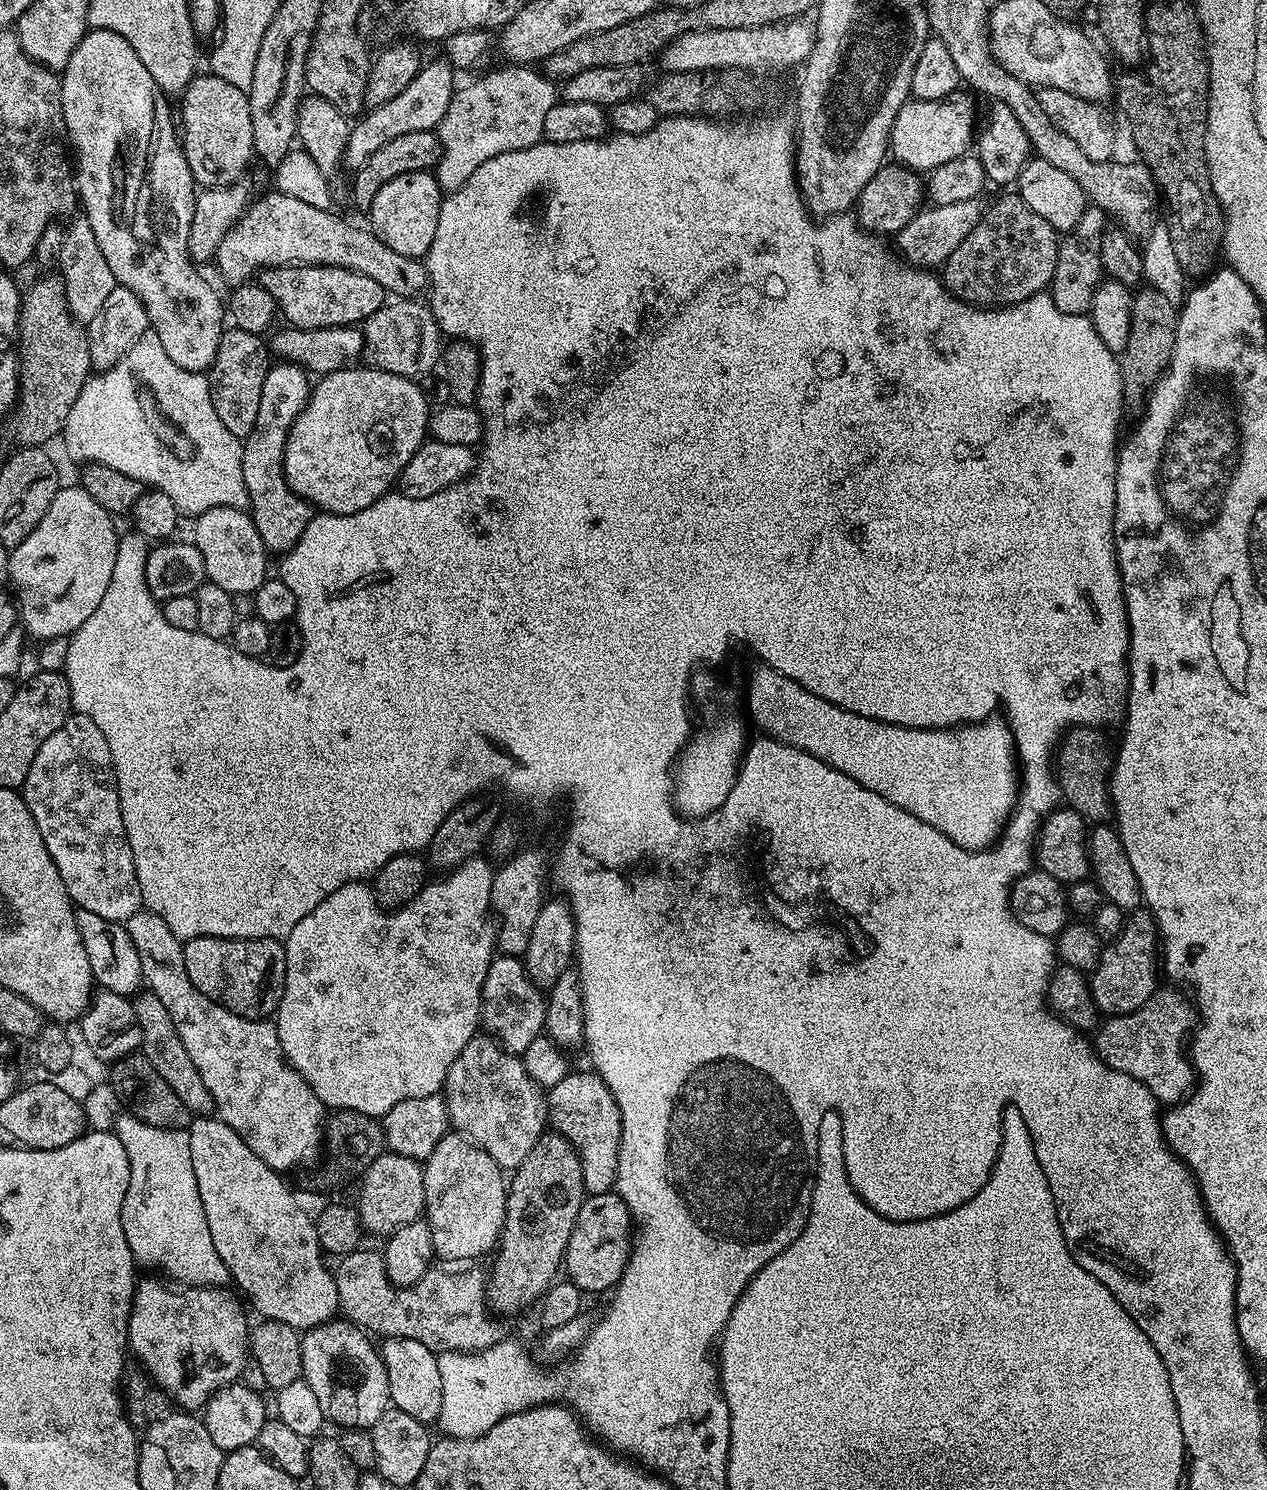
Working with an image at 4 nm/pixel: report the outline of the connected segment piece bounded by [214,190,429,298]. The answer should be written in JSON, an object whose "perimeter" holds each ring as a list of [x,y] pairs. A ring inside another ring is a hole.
{"perimeter":[[[270,190],[264,200],[253,199],[244,209],[243,216],[236,221],[236,225],[222,238],[214,257],[214,265],[220,271],[224,280],[229,280],[229,285],[235,286],[248,281],[265,268],[282,267],[290,264],[331,264],[338,268],[345,268],[351,272],[360,272],[366,278],[374,278],[378,286],[384,288],[385,293],[396,298],[416,298],[419,292],[429,287],[428,265],[423,259],[398,254],[398,250],[390,250],[386,242],[376,237],[376,233],[367,227],[359,228],[340,216],[335,216],[335,211],[318,209],[302,202],[299,198],[290,197],[277,190]]]}

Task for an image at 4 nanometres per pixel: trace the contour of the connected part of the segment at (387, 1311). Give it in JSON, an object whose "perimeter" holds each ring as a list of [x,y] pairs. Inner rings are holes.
{"perimeter":[[[364,1251],[343,1257],[334,1268],[334,1277],[339,1311],[365,1333],[377,1332],[380,1338],[410,1338],[437,1354],[485,1352],[505,1339],[501,1321],[486,1303],[485,1273],[476,1266],[469,1267],[472,1269],[465,1276],[433,1267],[417,1284],[399,1289],[386,1274],[383,1255],[379,1251]]]}

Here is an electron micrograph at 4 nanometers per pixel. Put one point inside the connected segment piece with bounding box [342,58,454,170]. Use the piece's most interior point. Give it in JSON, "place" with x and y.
{"place":[421,107]}

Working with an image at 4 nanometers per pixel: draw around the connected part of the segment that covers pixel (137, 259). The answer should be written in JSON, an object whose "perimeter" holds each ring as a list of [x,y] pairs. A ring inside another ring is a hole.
{"perimeter":[[[93,28],[84,33],[74,54],[70,54],[70,62],[62,69],[60,93],[62,94],[62,114],[66,122],[70,148],[74,153],[74,179],[78,200],[82,205],[82,214],[93,227],[94,238],[97,239],[98,247],[102,250],[102,256],[106,258],[106,263],[110,266],[110,271],[116,279],[117,285],[126,290],[134,290],[134,294],[138,294],[148,314],[151,331],[158,334],[158,342],[162,342],[162,350],[166,350],[166,354],[170,358],[170,362],[174,362],[174,366],[187,372],[207,373],[218,354],[218,342],[226,330],[226,308],[222,303],[222,296],[220,300],[219,294],[204,281],[204,276],[200,273],[203,271],[198,270],[197,265],[193,264],[188,250],[190,224],[194,222],[198,185],[193,180],[192,171],[184,157],[181,137],[177,133],[176,136],[172,133],[174,112],[173,109],[172,112],[168,109],[169,97],[156,85],[154,78],[150,78],[150,70],[146,70],[146,66],[142,66],[142,58],[138,58],[138,54],[134,52],[134,46],[130,46],[130,42],[126,42],[126,38],[122,38],[122,34],[116,34],[114,30],[109,28]]]}

